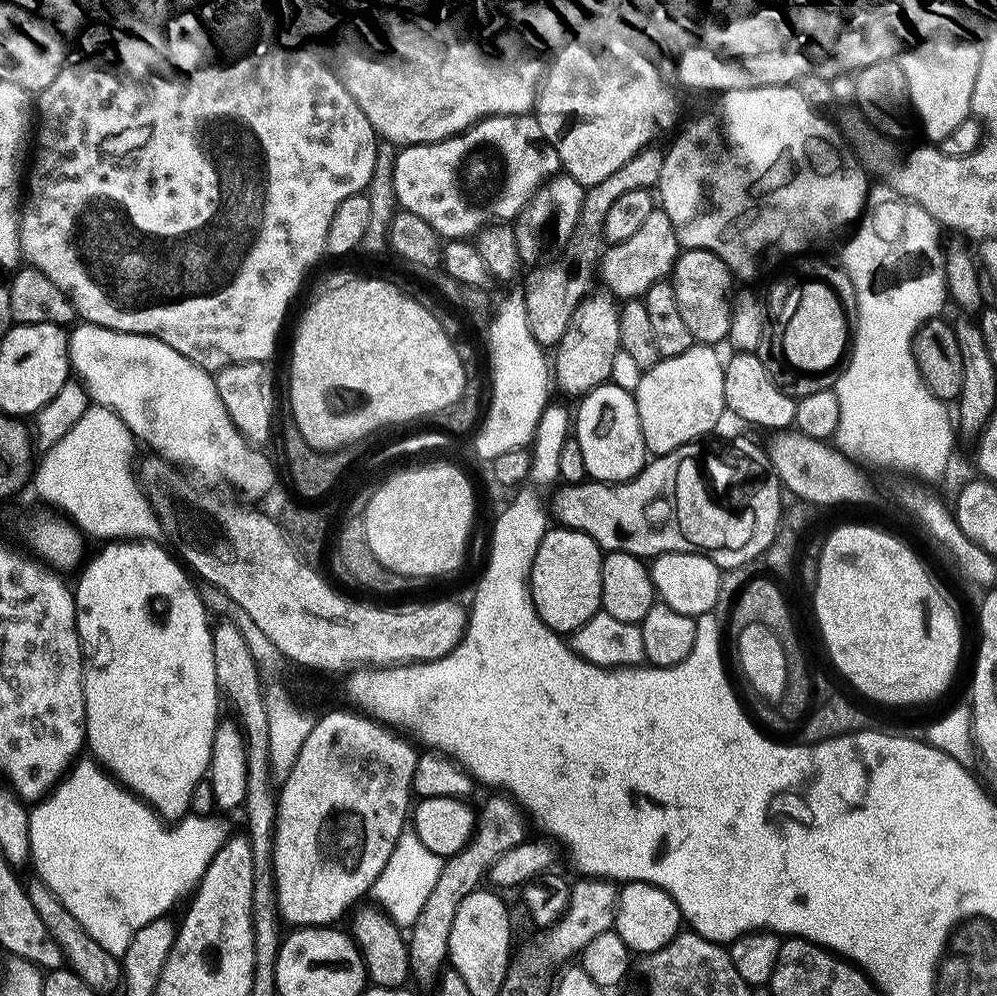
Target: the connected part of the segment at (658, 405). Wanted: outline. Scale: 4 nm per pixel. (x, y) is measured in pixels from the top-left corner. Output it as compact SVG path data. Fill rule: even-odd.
M697 346L678 354L678 358L661 360L643 373L641 385L634 393L638 418L642 418L642 434L653 457L665 456L687 444L700 442L726 416L725 361L715 347Z

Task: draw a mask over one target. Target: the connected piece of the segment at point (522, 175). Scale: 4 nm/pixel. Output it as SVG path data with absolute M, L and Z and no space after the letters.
M535 115L492 116L489 120L478 122L473 128L461 134L461 136L444 140L440 144L423 144L422 146L403 149L399 153L397 164L394 166L393 186L396 191L396 203L403 211L409 212L410 214L418 214L418 218L422 218L422 222L430 222L430 226L434 226L434 230L445 241L463 240L468 242L489 231L493 226L508 226L513 222L519 221L524 213L527 212L528 207L532 204L532 200L540 192L541 188L549 180L561 175L561 172L562 169L558 154L554 150L554 146L550 146L546 134L542 134L542 126L537 122Z

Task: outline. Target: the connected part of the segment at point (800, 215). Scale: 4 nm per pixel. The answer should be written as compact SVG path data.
M774 86L768 89L734 90L721 95L716 100L717 104L709 112L694 117L688 125L685 123L679 129L680 137L673 142L672 149L670 147L667 149L664 157L658 200L662 205L662 211L670 218L670 222L674 222L674 230L678 234L681 245L688 250L697 248L718 254L718 258L722 258L729 270L739 279L741 276L744 280L752 280L767 264L774 263L779 256L792 256L795 252L810 247L811 244L824 244L827 240L842 235L847 228L855 229L863 217L865 208L868 207L869 173L856 159L856 154L844 139L841 129L837 125L835 128L826 117L819 116L812 109L811 102L799 92L800 90L796 86L788 88Z

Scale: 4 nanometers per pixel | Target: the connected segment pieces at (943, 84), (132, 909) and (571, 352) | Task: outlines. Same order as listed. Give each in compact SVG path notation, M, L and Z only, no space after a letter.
M930 40L924 44L910 49L902 57L902 69L905 72L906 82L909 84L909 101L914 109L915 119L919 127L924 127L924 132L929 136L929 141L939 142L954 133L958 126L967 120L973 119L976 95L974 86L978 82L978 70L980 69L981 49L975 43L967 40Z
M84 758L72 765L71 772L56 785L56 789L49 796L45 796L31 809L30 812L30 842L32 843L31 863L36 864L35 875L43 880L44 885L49 888L54 895L60 899L62 906L66 908L82 924L86 933L98 942L99 946L117 958L123 958L130 950L130 944L134 936L143 927L150 926L156 920L160 920L169 915L171 908L183 898L191 893L199 885L204 875L207 874L215 856L226 846L234 836L233 830L228 829L228 824L224 820L216 820L212 816L193 816L191 814L184 817L175 826L169 827L165 821L156 814L155 808L149 808L140 797L128 791L119 780L113 778L105 772L95 759Z
M593 294L580 303L578 310L574 310L574 318L570 322L570 330L566 330L566 338L562 338L555 349L554 384L568 396L583 398L609 383L614 374L614 360L622 351L621 305L617 297L603 295Z

